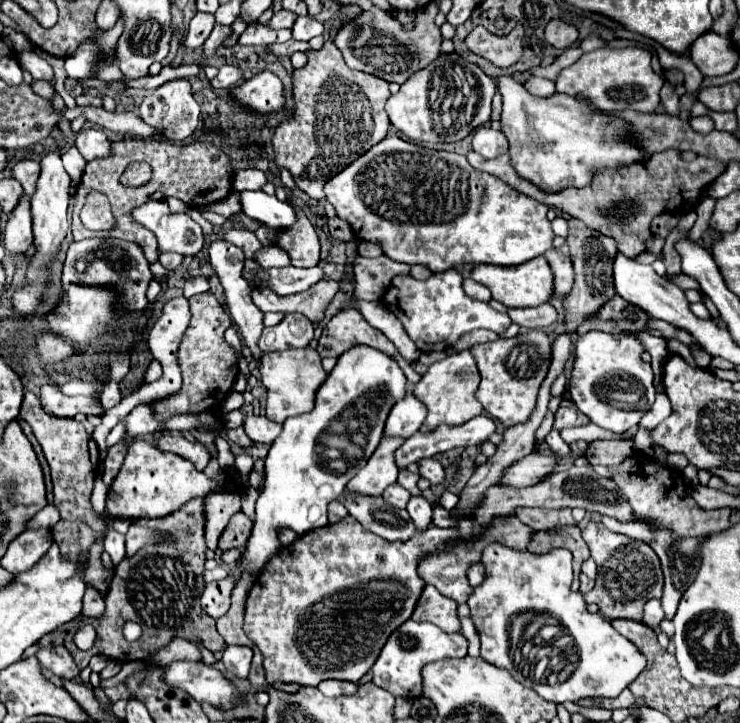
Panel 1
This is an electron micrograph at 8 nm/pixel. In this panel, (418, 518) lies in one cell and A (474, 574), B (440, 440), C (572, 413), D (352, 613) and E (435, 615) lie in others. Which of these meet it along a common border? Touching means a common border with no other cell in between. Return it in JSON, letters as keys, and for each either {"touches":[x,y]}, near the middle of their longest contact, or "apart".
{"A":"apart","B":"apart","C":"apart","D":{"touches":[426,529]},"E":"apart"}

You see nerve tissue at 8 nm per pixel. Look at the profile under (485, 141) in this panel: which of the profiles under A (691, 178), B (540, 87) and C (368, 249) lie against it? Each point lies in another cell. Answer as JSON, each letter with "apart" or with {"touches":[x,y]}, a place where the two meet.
{"A":{"touches":[486,157]},"B":"apart","C":"apart"}

